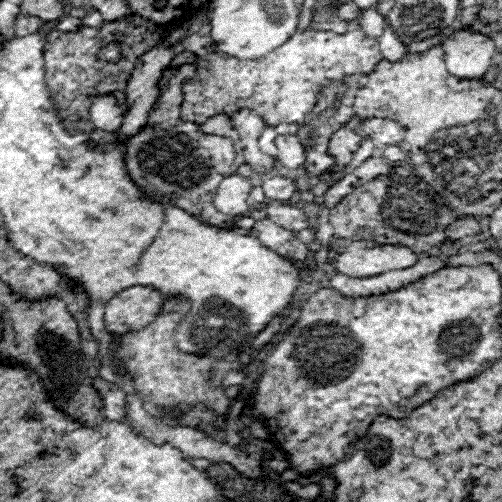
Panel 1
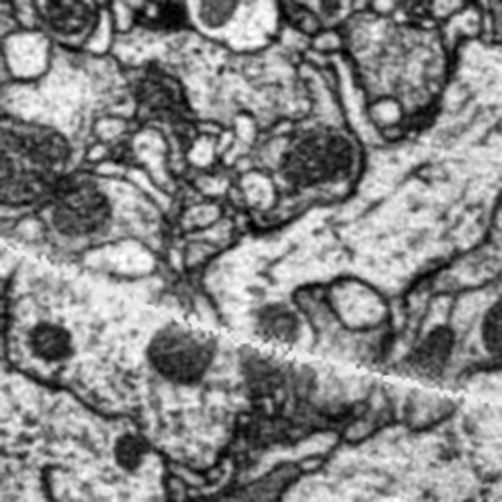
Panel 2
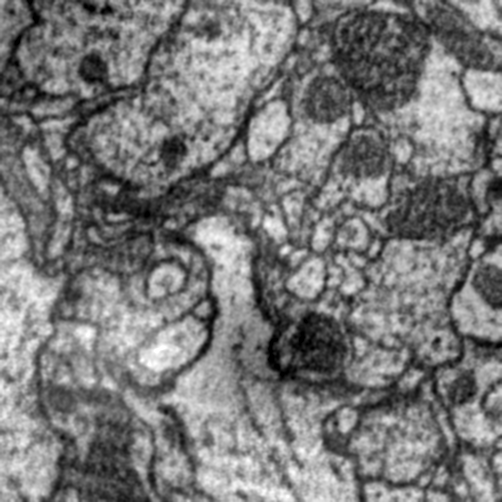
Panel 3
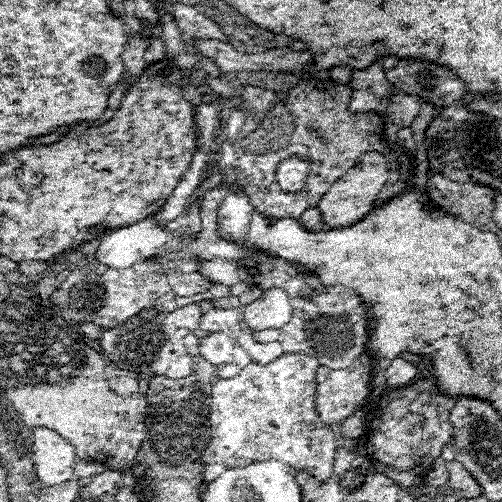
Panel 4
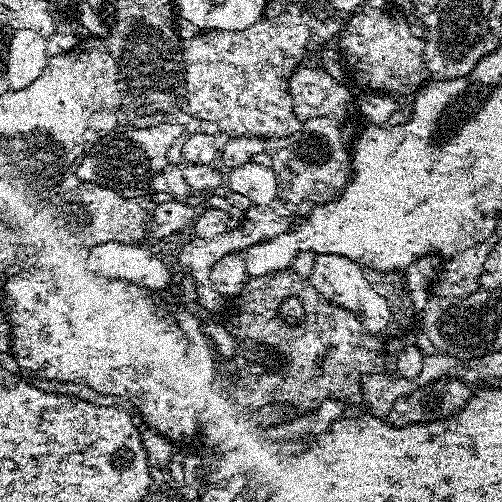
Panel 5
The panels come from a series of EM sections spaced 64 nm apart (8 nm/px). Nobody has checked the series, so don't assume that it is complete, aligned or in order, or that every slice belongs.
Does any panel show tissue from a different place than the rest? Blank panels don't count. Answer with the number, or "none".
none

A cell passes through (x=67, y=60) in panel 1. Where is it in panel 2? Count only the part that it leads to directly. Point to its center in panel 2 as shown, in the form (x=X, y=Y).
(x=407, y=64)

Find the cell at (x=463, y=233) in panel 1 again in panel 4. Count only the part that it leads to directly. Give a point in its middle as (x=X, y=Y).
(x=45, y=287)

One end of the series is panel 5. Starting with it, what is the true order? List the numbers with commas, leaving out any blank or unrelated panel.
5, 4, 3, 2, 1

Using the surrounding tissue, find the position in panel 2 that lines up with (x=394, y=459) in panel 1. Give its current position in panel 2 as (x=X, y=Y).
(x=115, y=461)

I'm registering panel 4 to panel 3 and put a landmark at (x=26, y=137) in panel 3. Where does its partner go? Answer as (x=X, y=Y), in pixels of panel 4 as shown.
(x=174, y=11)

